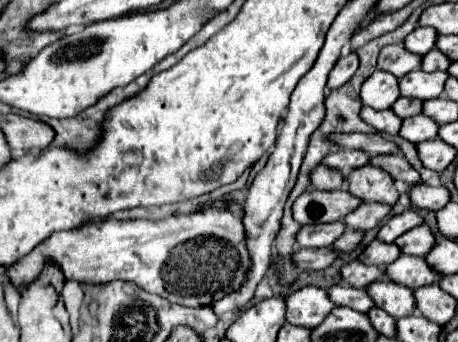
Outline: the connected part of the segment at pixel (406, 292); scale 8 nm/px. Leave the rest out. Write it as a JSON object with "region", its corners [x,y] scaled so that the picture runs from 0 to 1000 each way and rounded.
{"region":[[[825,819],[799,842],[825,901],[843,906],[860,930],[895,924],[904,901],[904,854],[886,836],[860,830],[852,819]]]}

